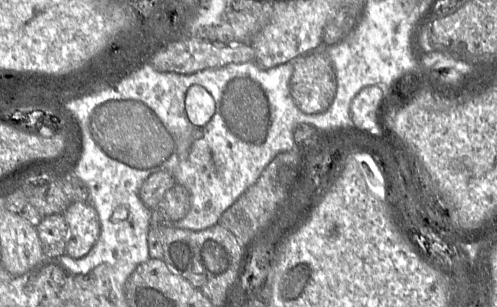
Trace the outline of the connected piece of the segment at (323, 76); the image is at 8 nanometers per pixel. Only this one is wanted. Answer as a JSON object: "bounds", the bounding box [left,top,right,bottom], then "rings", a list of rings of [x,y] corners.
{"bounds":[289,52,337,114],"rings":[[[313,52],[289,61],[295,61],[290,92],[296,106],[306,114],[327,110],[337,88],[336,75],[327,55]]]}

